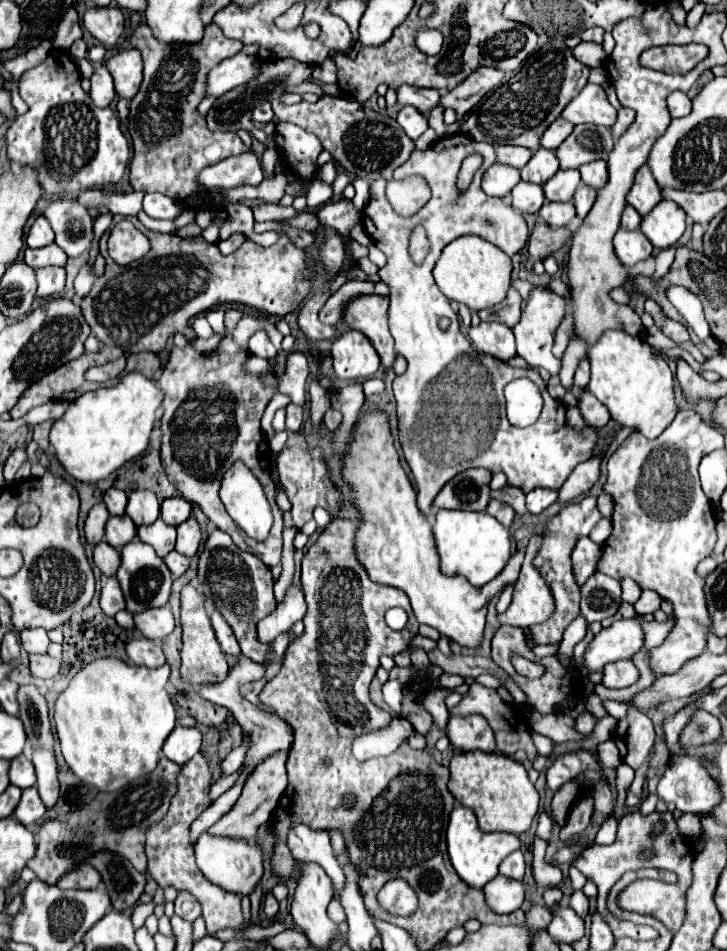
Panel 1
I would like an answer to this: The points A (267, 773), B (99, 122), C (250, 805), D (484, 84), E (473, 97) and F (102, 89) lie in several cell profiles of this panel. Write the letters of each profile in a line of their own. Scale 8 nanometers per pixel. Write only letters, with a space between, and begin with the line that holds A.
A C
B
D E
F

